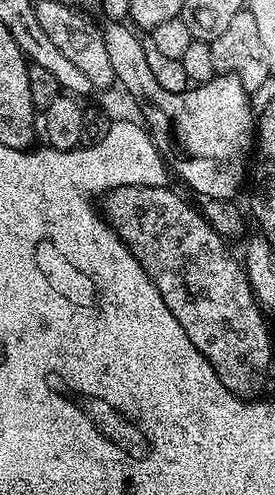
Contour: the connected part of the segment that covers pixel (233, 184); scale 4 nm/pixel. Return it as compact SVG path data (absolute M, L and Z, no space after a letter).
M112 23L112 26L106 29L106 52L110 54L110 65L114 67L119 88L124 88L140 104L140 113L144 116L143 124L152 136L157 153L164 158L167 168L171 172L173 169L200 199L233 200L244 181L244 172L247 169L249 172L250 154L254 149L254 110L249 90L244 89L240 80L231 75L211 77L206 84L193 84L181 93L172 93L162 88L152 70L149 50L146 45L144 50L143 43L135 37L137 34L125 25Z

